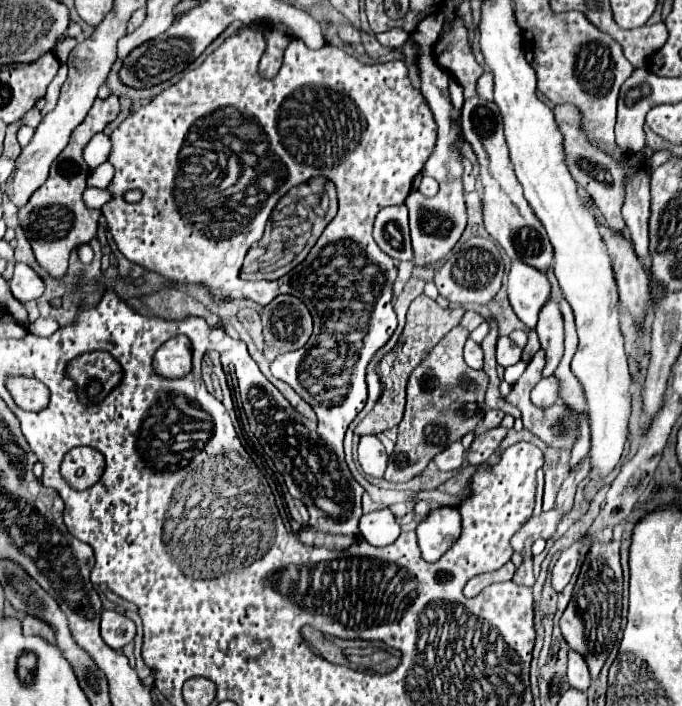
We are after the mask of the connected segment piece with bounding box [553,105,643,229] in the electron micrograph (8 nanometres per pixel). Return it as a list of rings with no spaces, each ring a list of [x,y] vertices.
[[[557,105],[553,109],[553,113],[555,113],[555,119],[557,119],[557,127],[559,127],[561,135],[563,135],[563,151],[565,151],[565,161],[567,161],[569,173],[593,197],[595,205],[599,207],[599,211],[607,219],[607,225],[613,227],[613,229],[625,229],[625,221],[621,217],[623,179],[625,179],[627,173],[637,171],[639,167],[643,167],[643,163],[639,163],[635,157],[627,157],[625,163],[619,165],[619,163],[613,161],[613,157],[609,157],[601,149],[589,145],[589,141],[585,139],[585,135],[579,129],[581,115],[577,113],[577,109],[573,109],[573,105]]]

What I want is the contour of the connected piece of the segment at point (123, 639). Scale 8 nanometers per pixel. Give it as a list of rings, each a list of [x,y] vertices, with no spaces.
[[[103,611],[101,637],[111,649],[119,651],[135,639],[135,623],[117,611]]]

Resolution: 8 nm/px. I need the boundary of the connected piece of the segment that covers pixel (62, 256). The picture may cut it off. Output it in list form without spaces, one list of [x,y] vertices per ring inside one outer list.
[[[109,95],[107,99],[95,99],[93,107],[89,109],[83,123],[71,133],[69,145],[61,151],[61,155],[53,161],[47,181],[31,195],[27,205],[19,209],[19,225],[23,227],[31,249],[35,253],[37,263],[51,275],[51,277],[63,277],[67,271],[69,253],[87,241],[95,237],[97,231],[97,219],[101,211],[87,209],[83,203],[83,189],[87,185],[89,167],[85,165],[81,151],[87,145],[87,141],[93,137],[93,133],[103,131],[107,123],[111,123],[119,113],[119,99],[115,95]]]

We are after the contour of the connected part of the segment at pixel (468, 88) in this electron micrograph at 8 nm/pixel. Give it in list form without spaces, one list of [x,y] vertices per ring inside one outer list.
[[[455,19],[451,31],[434,46],[434,57],[465,89],[465,99],[477,95],[475,83],[483,69],[477,65],[467,41],[467,31],[461,19]]]

